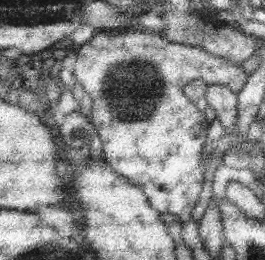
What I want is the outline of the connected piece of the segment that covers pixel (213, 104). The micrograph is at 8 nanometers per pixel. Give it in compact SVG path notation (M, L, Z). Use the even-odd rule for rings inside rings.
M211 84L205 94L208 106L214 111L215 118L221 122L226 134L236 133L237 94L227 86Z

